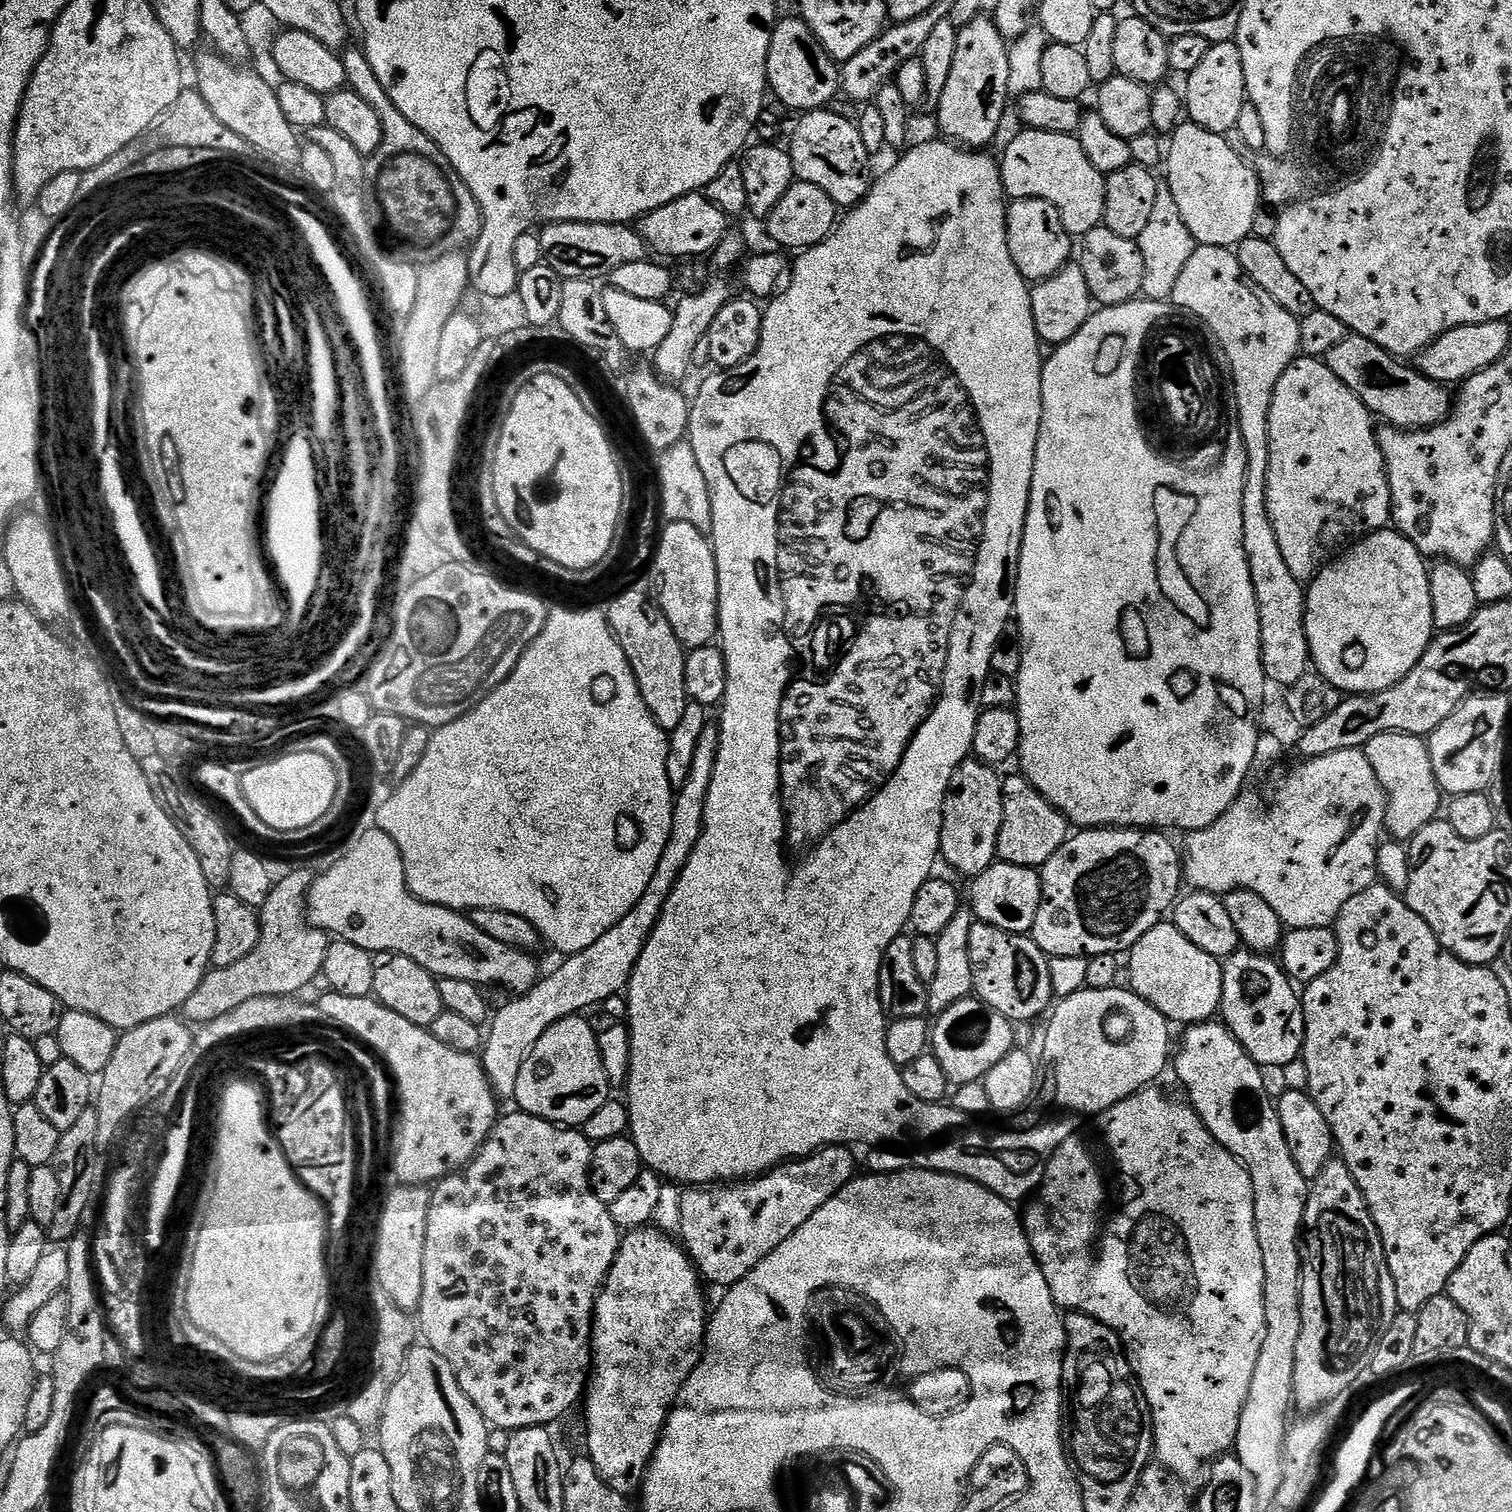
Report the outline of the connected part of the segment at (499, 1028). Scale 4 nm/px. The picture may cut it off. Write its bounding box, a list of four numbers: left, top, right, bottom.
[482,722,719,1097]

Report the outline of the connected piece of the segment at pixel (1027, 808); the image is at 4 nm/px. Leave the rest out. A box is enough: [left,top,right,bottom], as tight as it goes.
[996,774,1070,870]

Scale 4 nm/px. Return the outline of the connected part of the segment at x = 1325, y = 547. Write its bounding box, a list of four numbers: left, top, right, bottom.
[1266,355,1392,582]

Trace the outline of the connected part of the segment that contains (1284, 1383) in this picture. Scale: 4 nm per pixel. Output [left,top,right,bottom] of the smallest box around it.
[1174,1022,1309,1501]

